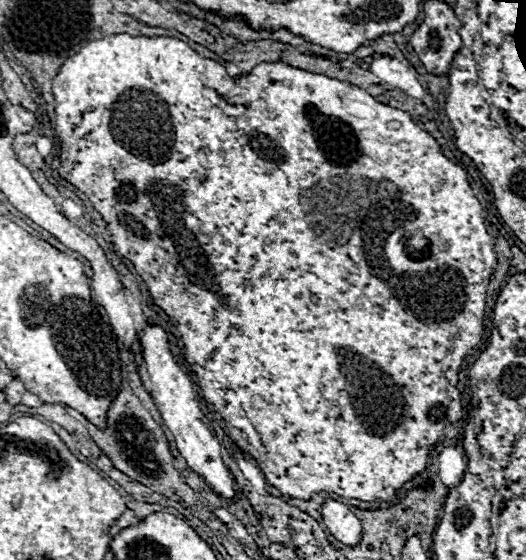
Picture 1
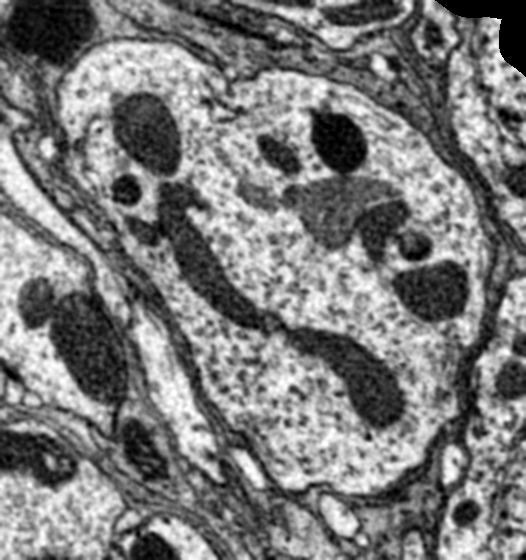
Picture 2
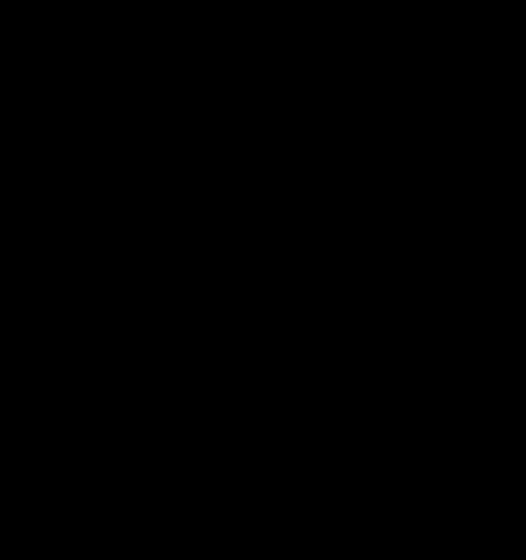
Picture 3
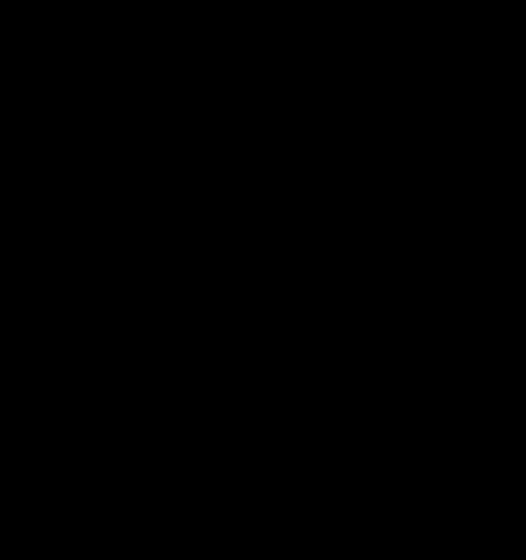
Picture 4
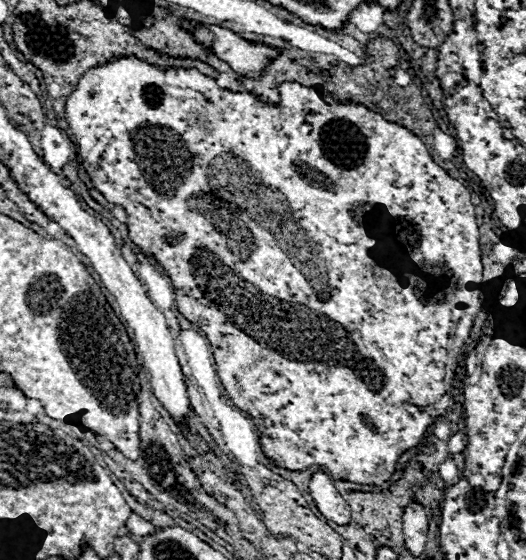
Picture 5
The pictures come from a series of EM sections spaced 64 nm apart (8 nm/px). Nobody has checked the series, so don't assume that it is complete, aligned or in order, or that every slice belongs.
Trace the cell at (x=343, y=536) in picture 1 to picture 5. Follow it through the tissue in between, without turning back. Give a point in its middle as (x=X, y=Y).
(x=330, y=503)

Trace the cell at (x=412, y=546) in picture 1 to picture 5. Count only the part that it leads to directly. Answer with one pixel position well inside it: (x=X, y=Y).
(x=415, y=519)

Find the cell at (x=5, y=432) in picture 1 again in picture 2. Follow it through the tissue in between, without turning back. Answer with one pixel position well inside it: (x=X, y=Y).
(x=24, y=495)

